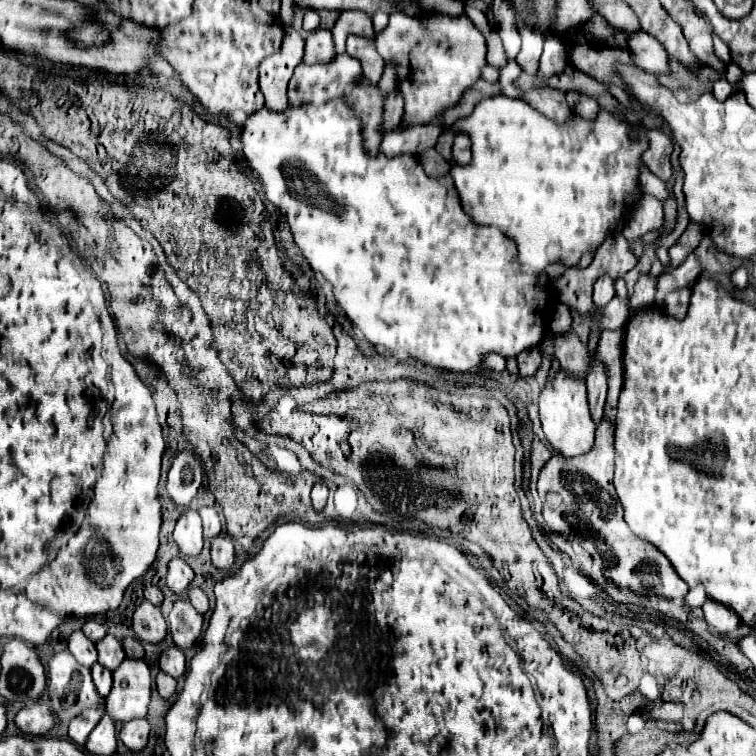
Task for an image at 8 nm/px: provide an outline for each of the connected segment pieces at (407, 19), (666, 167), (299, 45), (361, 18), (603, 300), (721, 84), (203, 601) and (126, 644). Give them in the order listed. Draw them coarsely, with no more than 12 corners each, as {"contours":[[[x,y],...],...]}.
{"contours":[[[391,14],[377,52],[405,60],[401,126],[431,124],[487,66],[469,16]],[[656,128],[648,129],[649,150],[643,162],[655,176],[669,182],[673,144]],[[283,22],[281,48],[259,66],[265,106],[287,110],[303,36]],[[345,10],[335,20],[335,50],[343,52],[349,34],[373,36],[371,16]],[[607,274],[593,284],[593,302],[605,306],[615,296]],[[720,75],[712,85],[717,100],[727,99],[733,92],[725,75]],[[189,588],[189,602],[205,614],[209,600],[201,588]],[[125,638],[123,648],[129,658],[143,658],[141,642]]]}

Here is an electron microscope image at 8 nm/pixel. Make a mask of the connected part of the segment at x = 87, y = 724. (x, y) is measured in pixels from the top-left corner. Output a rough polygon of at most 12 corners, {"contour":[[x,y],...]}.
{"contour":[[81,712],[69,722],[69,738],[85,746],[101,712]]}

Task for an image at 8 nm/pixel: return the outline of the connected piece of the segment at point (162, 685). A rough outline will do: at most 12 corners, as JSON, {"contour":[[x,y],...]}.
{"contour":[[159,672],[155,678],[157,692],[173,698],[177,680]]}

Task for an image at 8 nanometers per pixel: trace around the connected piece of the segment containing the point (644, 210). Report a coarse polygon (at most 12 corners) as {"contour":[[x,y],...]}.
{"contour":[[643,196],[623,226],[627,240],[663,226],[663,204]]}

